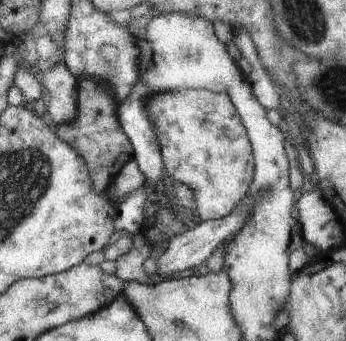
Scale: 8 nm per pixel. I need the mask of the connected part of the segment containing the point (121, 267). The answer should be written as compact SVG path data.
M141 233L134 234L132 237L133 246L130 251L115 260L115 275L126 282L136 281L151 285L151 280L146 276L146 271L144 271L144 261L149 258L148 241Z

